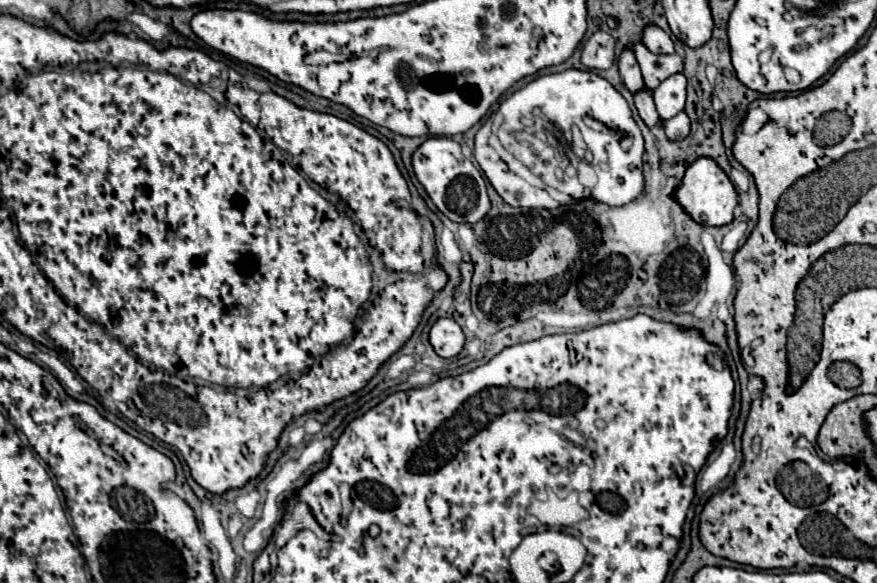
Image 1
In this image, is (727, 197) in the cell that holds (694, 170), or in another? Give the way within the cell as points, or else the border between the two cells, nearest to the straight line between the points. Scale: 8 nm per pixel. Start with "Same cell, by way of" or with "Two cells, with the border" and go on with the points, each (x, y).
Same cell, by way of (711, 187)

